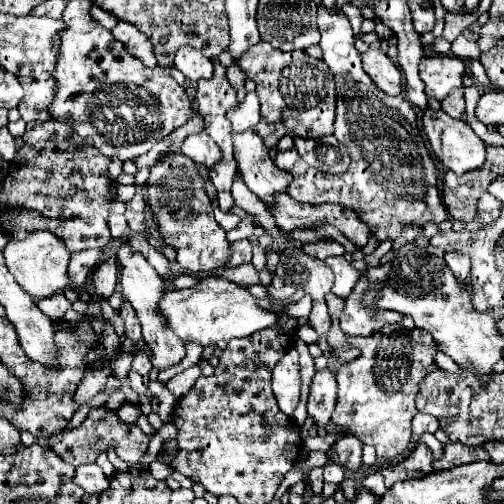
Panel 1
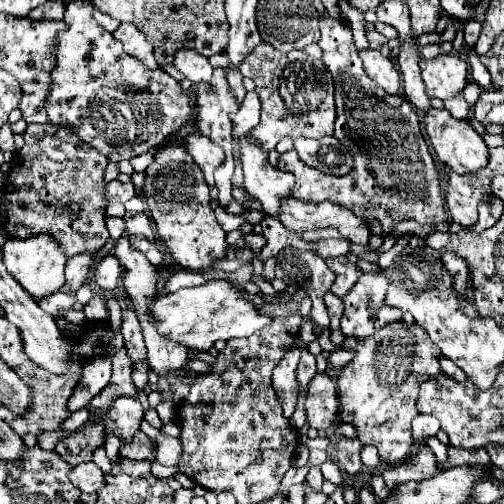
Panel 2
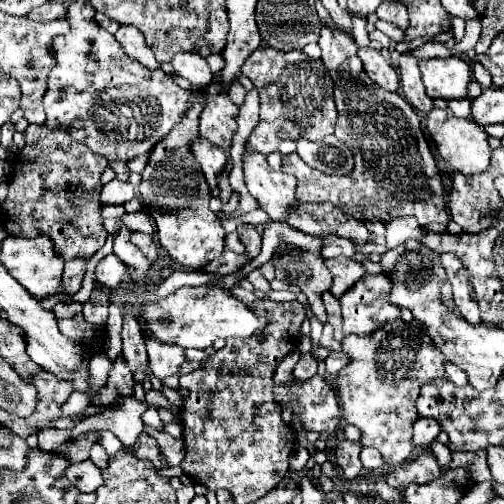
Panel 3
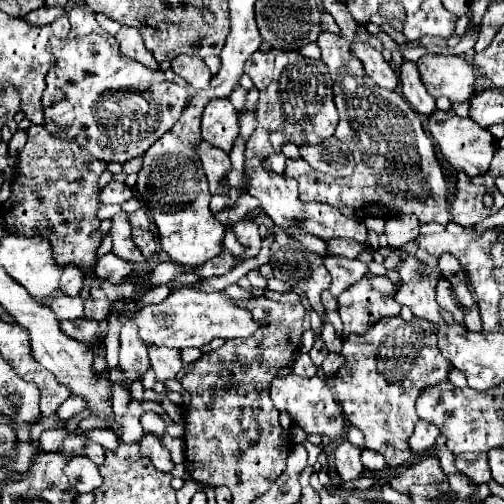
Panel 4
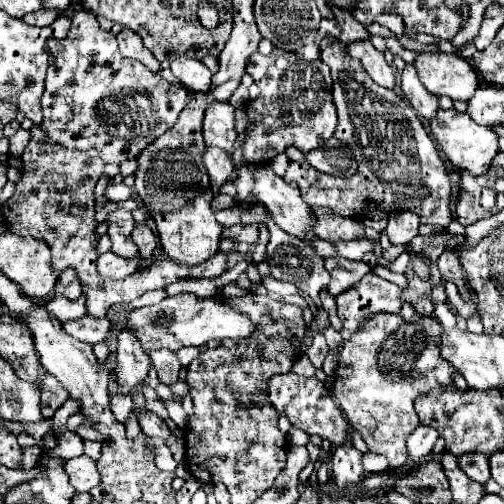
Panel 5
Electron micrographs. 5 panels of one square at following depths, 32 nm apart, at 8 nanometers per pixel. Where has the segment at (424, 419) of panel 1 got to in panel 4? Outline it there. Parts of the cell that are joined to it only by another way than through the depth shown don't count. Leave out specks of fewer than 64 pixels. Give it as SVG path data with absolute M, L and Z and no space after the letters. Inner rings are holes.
M420 420L414 428L414 434L410 438L410 448L414 454L424 454L426 450L432 448L432 444L436 442L440 430L436 428L436 424L428 424L426 420Z

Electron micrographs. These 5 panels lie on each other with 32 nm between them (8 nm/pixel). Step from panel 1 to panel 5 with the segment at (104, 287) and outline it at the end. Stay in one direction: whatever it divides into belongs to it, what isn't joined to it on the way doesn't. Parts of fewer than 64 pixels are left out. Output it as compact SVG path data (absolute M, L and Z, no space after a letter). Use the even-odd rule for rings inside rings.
M106 252L98 258L98 272L100 276L106 276L106 278L112 278L112 280L122 280L130 274L136 272L140 260L138 258L122 258L122 256L116 256L114 252Z

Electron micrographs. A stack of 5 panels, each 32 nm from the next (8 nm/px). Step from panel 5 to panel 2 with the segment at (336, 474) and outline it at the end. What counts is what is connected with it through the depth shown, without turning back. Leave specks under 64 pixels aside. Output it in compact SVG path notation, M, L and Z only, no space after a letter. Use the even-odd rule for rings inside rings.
M340 438L336 444L336 456L338 456L338 466L354 476L360 472L362 462L360 462L360 452L362 452L362 444L358 438Z

